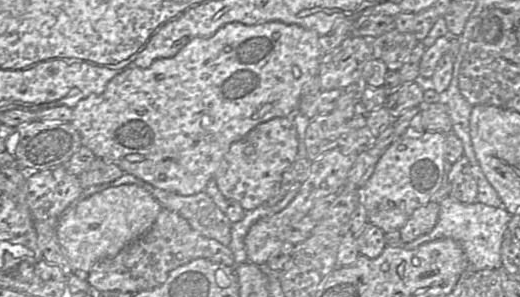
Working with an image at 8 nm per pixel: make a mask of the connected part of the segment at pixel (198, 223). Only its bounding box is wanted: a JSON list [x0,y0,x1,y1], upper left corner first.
[108,173,232,246]

